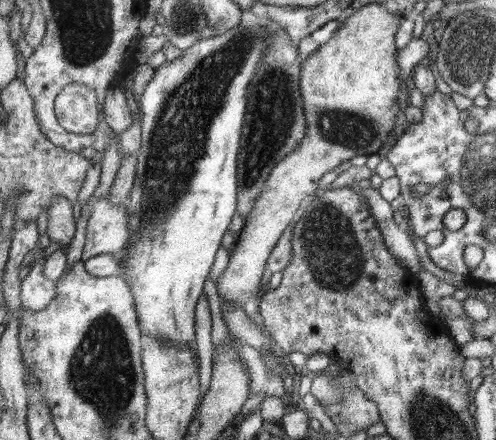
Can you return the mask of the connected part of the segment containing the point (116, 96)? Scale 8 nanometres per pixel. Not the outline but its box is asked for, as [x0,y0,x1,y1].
[101,86,132,136]

